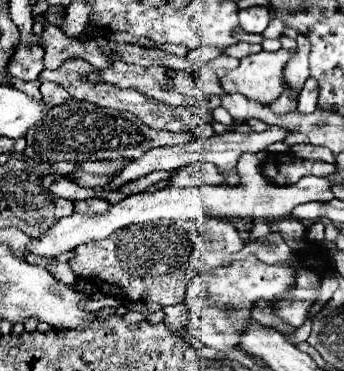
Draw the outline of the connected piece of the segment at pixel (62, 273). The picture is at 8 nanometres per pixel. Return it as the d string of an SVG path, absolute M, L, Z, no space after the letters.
M28 254L28 256L26 256L26 262L44 266L48 272L52 272L52 276L54 276L58 282L62 282L62 284L66 284L66 286L74 286L74 284L76 284L76 276L74 276L74 272L70 270L68 264L62 264L62 262L58 262L58 260L38 258L38 256L34 256L34 254Z

